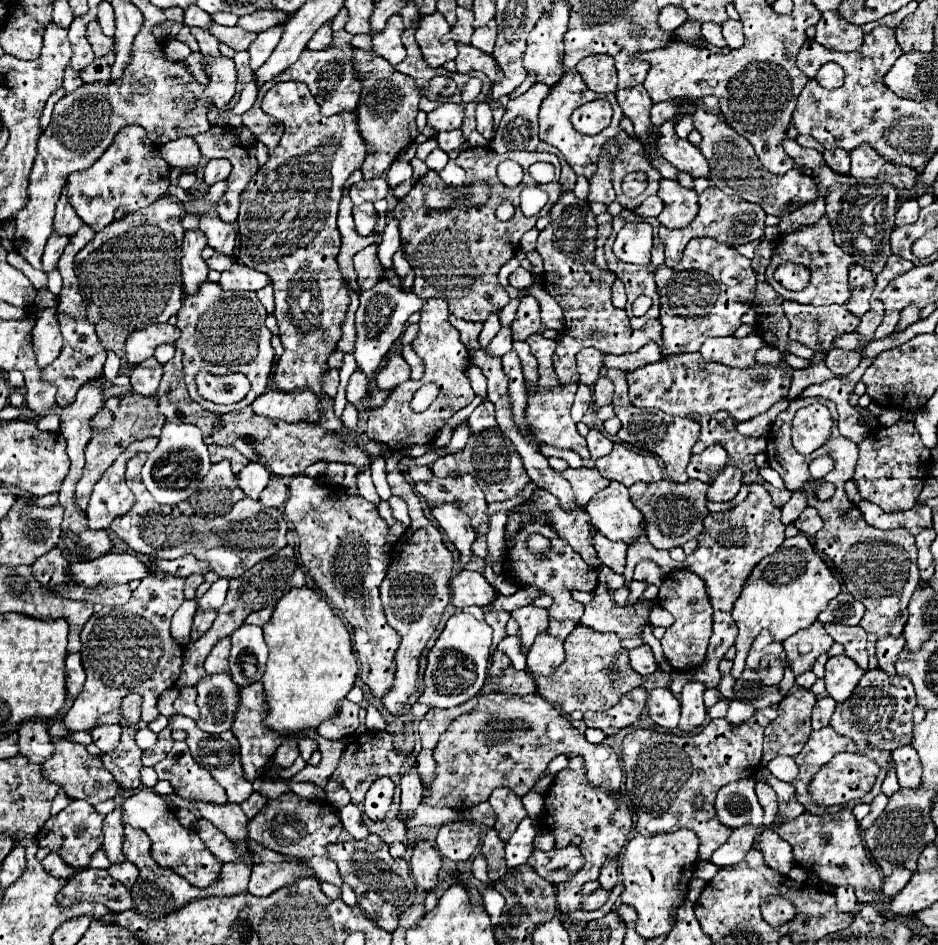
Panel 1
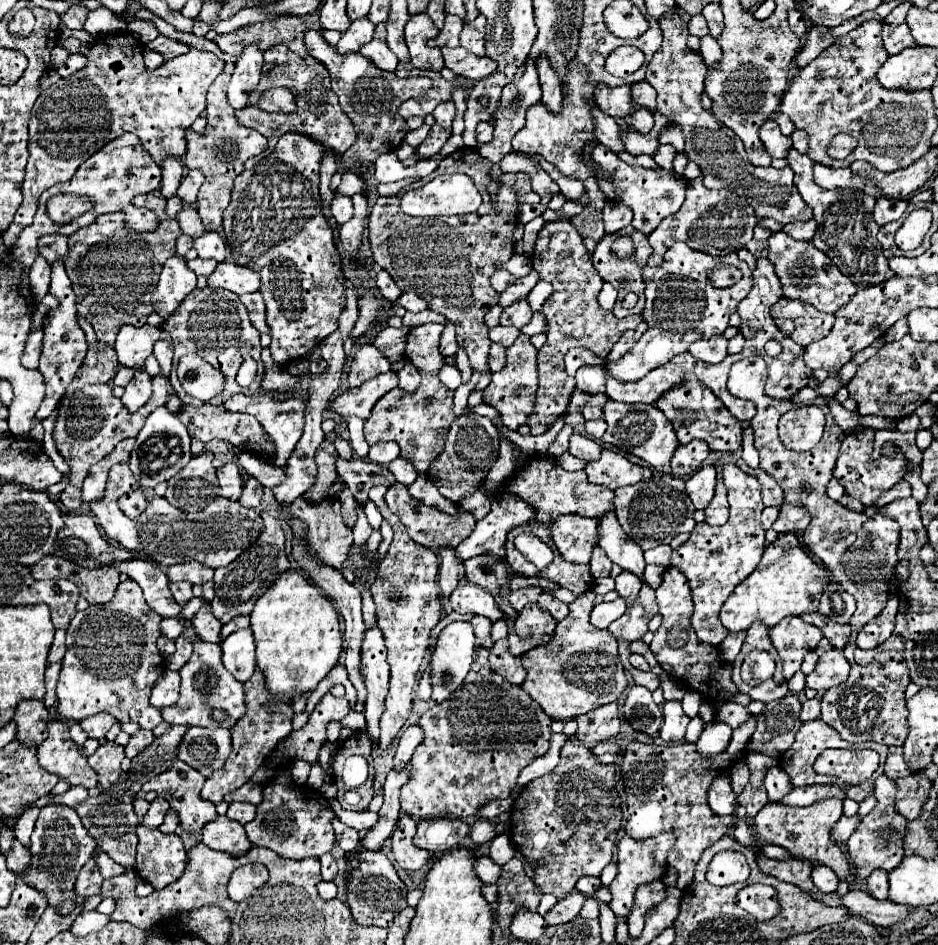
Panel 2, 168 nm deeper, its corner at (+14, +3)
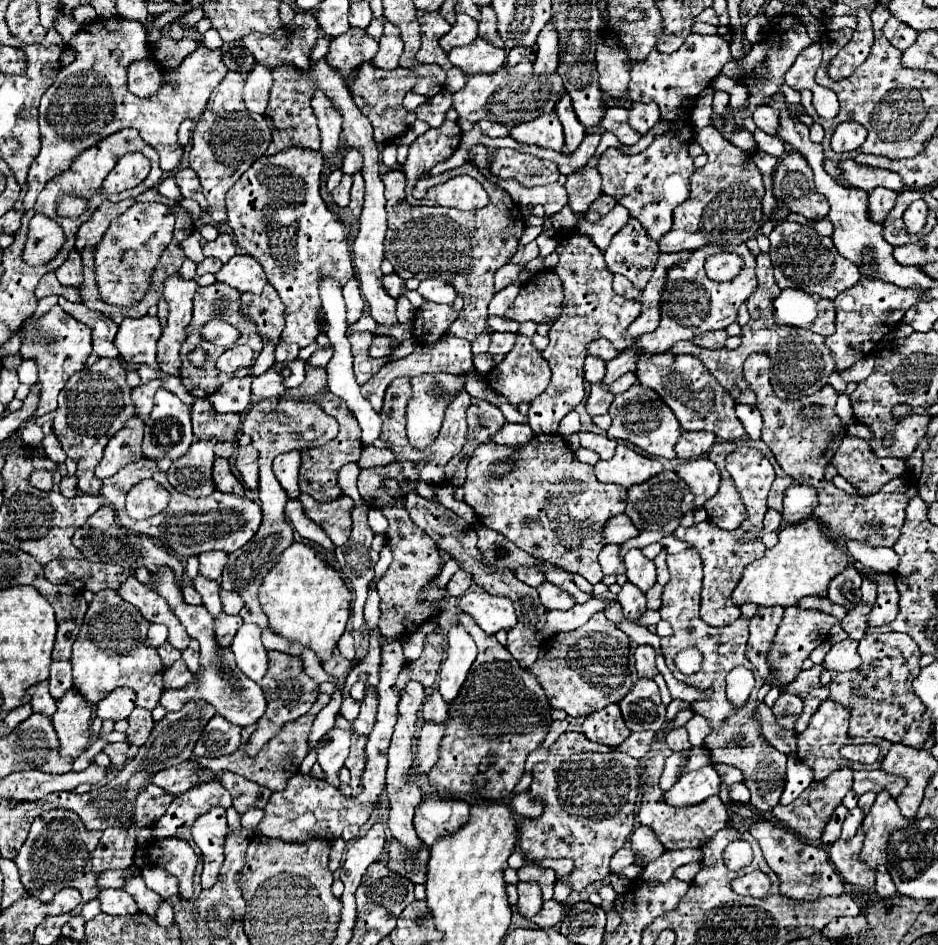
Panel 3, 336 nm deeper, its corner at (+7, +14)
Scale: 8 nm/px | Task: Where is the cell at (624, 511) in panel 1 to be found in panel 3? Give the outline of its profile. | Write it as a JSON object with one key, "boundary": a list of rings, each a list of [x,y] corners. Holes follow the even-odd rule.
{"boundary":[[[632,548],[624,556],[624,564],[626,564],[626,576],[628,576],[628,580],[632,584],[636,584],[642,592],[646,592],[648,586],[652,586],[656,582],[654,562],[650,558],[646,558],[640,548]]]}

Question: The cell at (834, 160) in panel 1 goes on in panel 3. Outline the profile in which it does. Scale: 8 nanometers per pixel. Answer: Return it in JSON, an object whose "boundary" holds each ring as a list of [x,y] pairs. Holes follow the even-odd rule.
{"boundary":[[[844,160],[838,162],[838,170],[842,174],[842,178],[860,190],[874,190],[878,186],[890,188],[890,190],[904,190],[904,182],[900,180],[898,174],[892,174],[890,170],[882,170],[882,168],[870,168],[870,166],[860,166],[856,160]]]}

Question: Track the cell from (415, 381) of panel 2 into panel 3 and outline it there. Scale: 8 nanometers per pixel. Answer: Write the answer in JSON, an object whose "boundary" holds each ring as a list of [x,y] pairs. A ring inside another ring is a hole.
{"boundary":[[[420,374],[414,376],[412,380],[412,400],[408,404],[408,414],[406,414],[406,432],[408,440],[416,450],[428,448],[440,430],[444,410],[452,396],[464,388],[464,376],[454,376],[454,374]]]}

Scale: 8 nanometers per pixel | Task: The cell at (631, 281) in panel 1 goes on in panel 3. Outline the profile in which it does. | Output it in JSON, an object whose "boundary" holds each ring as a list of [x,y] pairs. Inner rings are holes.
{"boundary":[[[630,218],[628,224],[614,234],[604,252],[608,270],[626,276],[634,286],[638,286],[638,290],[644,290],[650,282],[658,256],[658,244],[648,238],[648,232],[640,222],[636,222],[636,218]]]}

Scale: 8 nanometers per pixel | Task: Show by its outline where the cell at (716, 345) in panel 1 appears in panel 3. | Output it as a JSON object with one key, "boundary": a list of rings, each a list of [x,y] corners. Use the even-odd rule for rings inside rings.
{"boundary":[[[714,330],[714,332],[708,332],[708,334],[700,334],[700,336],[696,336],[692,342],[694,342],[696,346],[708,348],[708,350],[718,350],[718,348],[724,346],[726,338],[728,338],[726,330]]]}

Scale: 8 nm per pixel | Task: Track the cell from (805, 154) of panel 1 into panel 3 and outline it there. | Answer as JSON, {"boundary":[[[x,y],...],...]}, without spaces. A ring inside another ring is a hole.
{"boundary":[[[758,106],[754,112],[754,124],[764,130],[766,134],[776,134],[780,126],[780,112],[774,110],[772,106]]]}

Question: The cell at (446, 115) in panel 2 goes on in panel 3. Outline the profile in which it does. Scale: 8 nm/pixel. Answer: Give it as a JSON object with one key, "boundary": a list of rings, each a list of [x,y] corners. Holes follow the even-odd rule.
{"boundary":[[[522,60],[512,68],[498,70],[494,74],[474,74],[466,82],[466,86],[452,94],[452,108],[460,118],[470,122],[478,122],[480,118],[504,124],[508,128],[528,122],[544,112],[552,112],[558,98],[562,96],[562,80],[554,72],[552,76],[538,76],[532,72],[532,62]]]}

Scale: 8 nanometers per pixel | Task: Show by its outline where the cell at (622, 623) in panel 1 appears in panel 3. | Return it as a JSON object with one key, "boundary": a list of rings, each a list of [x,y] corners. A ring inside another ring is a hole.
{"boundary":[[[656,582],[648,594],[646,594],[646,602],[648,602],[648,610],[658,610],[660,608],[660,598],[662,598],[662,586]]]}

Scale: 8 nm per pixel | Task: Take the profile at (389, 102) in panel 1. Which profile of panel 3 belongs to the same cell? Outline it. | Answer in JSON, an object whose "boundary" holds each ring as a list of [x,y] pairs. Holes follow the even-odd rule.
{"boundary":[[[364,62],[364,66],[360,66],[360,70],[356,70],[356,82],[352,82],[350,94],[356,102],[356,106],[362,110],[362,114],[370,118],[370,122],[374,126],[374,140],[378,144],[388,144],[388,142],[392,142],[392,138],[398,138],[406,130],[410,130],[416,116],[414,116],[414,112],[404,110],[402,100],[404,100],[404,94],[410,92],[416,82],[418,82],[416,72],[402,68],[402,66],[398,66],[396,70],[376,70],[376,66],[372,66],[372,62]]]}

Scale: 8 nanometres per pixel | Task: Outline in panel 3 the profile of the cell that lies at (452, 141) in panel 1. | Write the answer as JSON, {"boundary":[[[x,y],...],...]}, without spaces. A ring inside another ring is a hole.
{"boundary":[[[444,120],[444,124],[440,128],[430,128],[428,132],[418,136],[410,144],[408,160],[402,166],[402,172],[408,178],[406,194],[410,194],[414,190],[416,180],[422,174],[428,174],[428,170],[434,164],[448,160],[452,156],[452,152],[456,150],[456,146],[460,142],[460,136],[462,136],[462,130],[460,130],[458,122]]]}

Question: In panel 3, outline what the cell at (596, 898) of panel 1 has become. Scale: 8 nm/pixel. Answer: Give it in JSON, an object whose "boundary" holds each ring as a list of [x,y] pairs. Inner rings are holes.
{"boundary":[[[548,900],[548,902],[544,902],[540,914],[536,914],[536,918],[532,918],[532,922],[536,922],[542,928],[556,926],[564,918],[566,910],[570,910],[570,908],[572,908],[570,904],[562,904],[562,902],[556,902],[556,900]]]}

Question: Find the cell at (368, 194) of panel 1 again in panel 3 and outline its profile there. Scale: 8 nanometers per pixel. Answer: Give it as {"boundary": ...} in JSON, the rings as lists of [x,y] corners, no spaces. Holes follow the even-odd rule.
{"boundary":[[[348,150],[348,152],[346,152],[346,156],[344,156],[342,172],[352,176],[352,174],[360,172],[360,168],[362,168],[362,158],[360,158],[360,152],[356,152],[356,150]]]}

